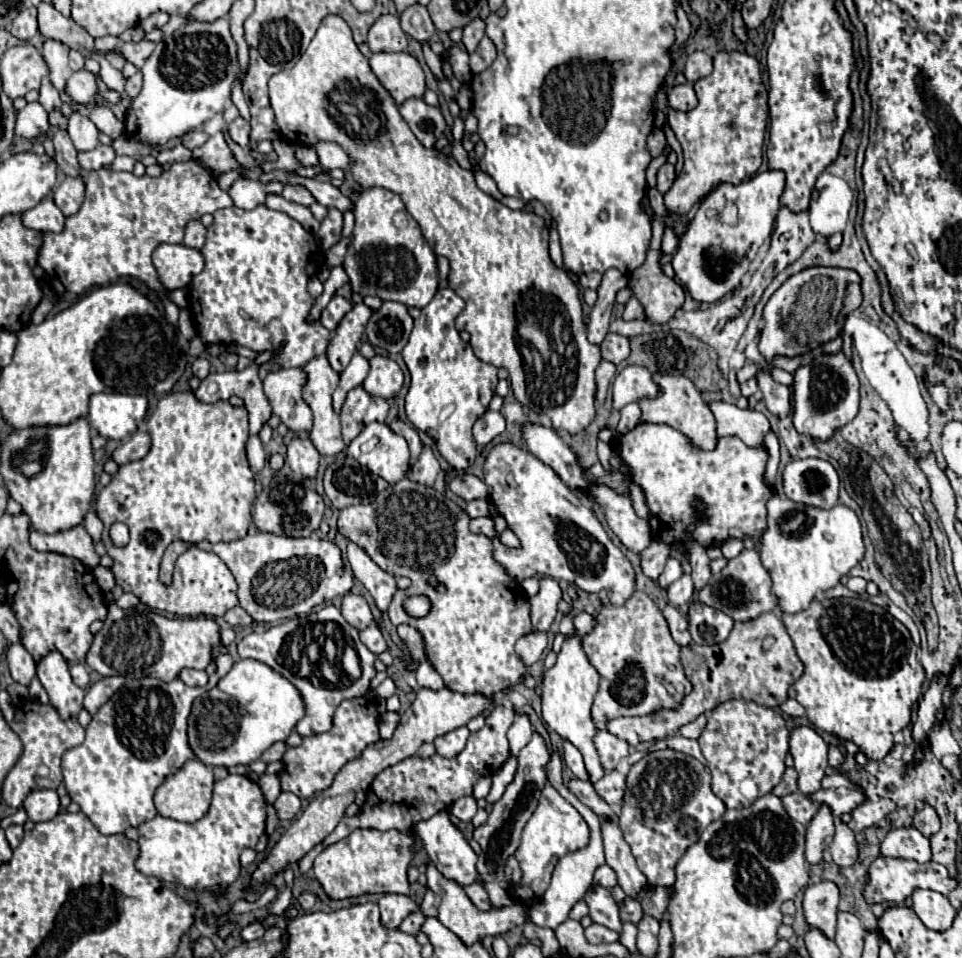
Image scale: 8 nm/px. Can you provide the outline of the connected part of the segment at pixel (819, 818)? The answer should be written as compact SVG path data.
M821 805L819 813L813 817L813 821L807 827L807 843L805 843L805 859L811 865L817 865L823 861L823 851L831 845L833 841L833 815L829 807Z

